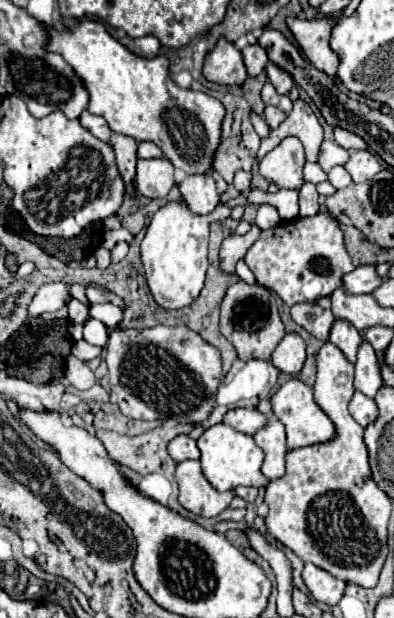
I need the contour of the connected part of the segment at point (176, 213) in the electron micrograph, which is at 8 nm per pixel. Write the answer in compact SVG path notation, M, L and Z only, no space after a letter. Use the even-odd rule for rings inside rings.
M168 202L154 214L140 250L144 278L158 306L164 310L180 310L198 298L208 268L208 226L214 220L226 220L230 214L232 208L228 204L218 204L212 214L196 216L182 202Z

